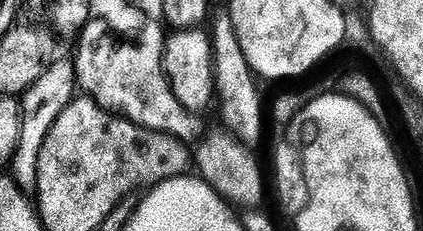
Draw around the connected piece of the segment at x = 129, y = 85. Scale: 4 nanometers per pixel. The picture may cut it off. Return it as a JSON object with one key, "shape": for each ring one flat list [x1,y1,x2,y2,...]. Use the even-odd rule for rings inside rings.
{"shape":[[91,18,82,28,77,43,78,51,73,60,73,70,79,90,99,103,108,112,125,116,144,129,158,130,177,137,184,144,192,145,206,133,199,116,192,114,178,103,164,70,164,47,167,41,165,28,156,21,149,22,152,30,150,45,138,39,126,41,117,47,117,38,104,20]]}

